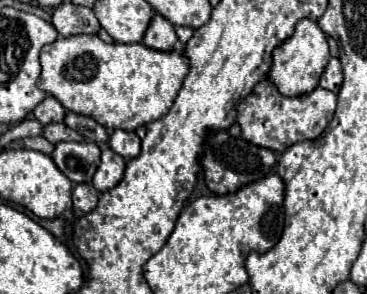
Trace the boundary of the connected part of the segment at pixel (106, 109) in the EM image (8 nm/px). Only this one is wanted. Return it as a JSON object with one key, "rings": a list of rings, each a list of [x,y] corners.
{"rings":[[[72,35],[72,37],[58,37],[54,43],[44,45],[40,51],[40,65],[42,73],[38,79],[38,87],[56,97],[64,109],[72,113],[80,113],[92,117],[102,127],[116,131],[134,131],[142,125],[148,125],[154,119],[164,117],[180,91],[180,85],[188,73],[188,61],[180,51],[154,51],[144,47],[142,43],[104,43],[98,35]]]}

